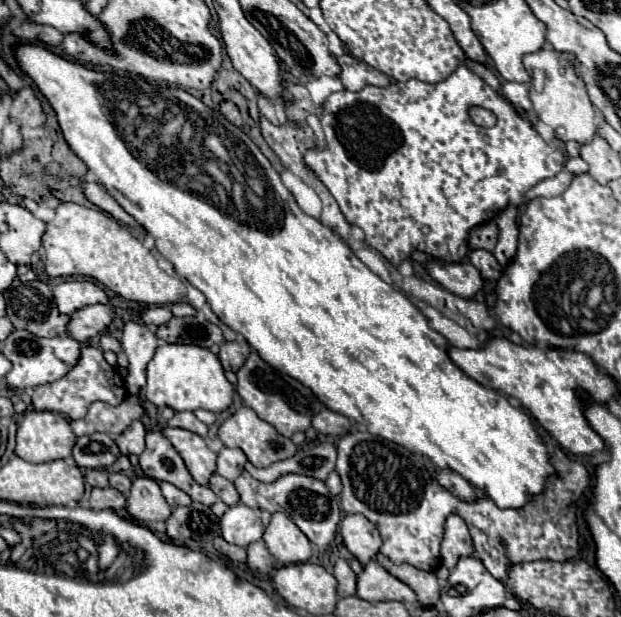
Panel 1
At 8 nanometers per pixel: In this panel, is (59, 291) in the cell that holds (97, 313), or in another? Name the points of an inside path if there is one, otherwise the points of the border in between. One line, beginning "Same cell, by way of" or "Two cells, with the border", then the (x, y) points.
Two cells, with the border (71, 315), (74, 314), (74, 312), (80, 310), (80, 308), (85, 308), (86, 306), (91, 306), (92, 304), (108, 303)

